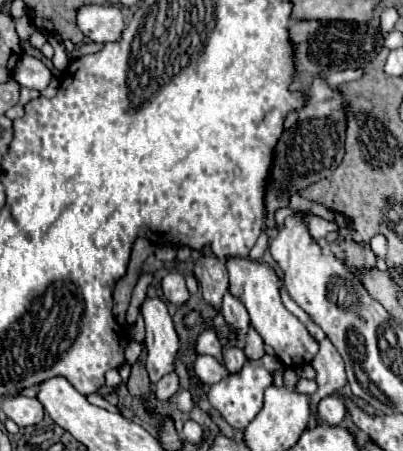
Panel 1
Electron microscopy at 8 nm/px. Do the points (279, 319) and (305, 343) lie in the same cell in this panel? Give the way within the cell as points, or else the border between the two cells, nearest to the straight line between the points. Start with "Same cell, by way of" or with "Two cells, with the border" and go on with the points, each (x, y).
Same cell, by way of (290, 322)

